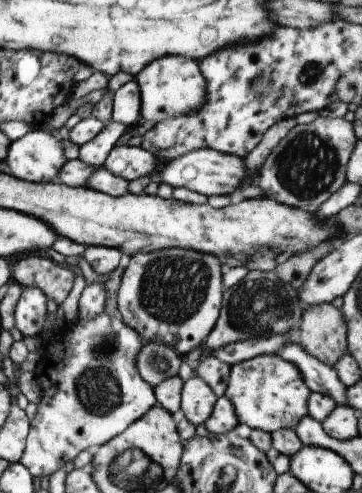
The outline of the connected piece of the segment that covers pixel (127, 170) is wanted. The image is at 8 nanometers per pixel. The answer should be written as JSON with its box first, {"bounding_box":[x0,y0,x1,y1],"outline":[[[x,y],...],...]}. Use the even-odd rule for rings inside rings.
{"bounding_box":[102,145,155,181],"outline":[[[121,145],[109,151],[102,166],[111,174],[130,181],[139,176],[149,177],[155,170],[155,157],[141,147]]]}

